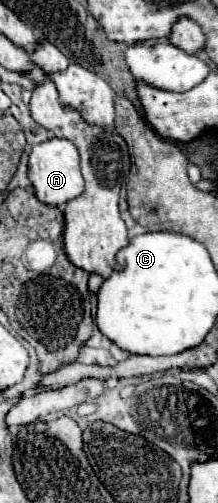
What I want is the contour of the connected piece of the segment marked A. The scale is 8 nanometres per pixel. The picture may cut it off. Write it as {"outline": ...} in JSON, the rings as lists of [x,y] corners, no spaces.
{"outline":[[[58,137],[34,145],[28,159],[28,179],[34,185],[36,197],[46,205],[60,205],[78,197],[84,191],[84,179],[80,175],[80,155],[76,145]]]}

